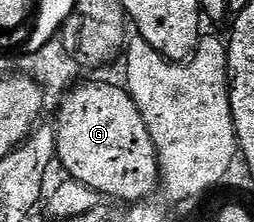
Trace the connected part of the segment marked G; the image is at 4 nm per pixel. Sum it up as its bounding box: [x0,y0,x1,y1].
[55,83,158,202]

